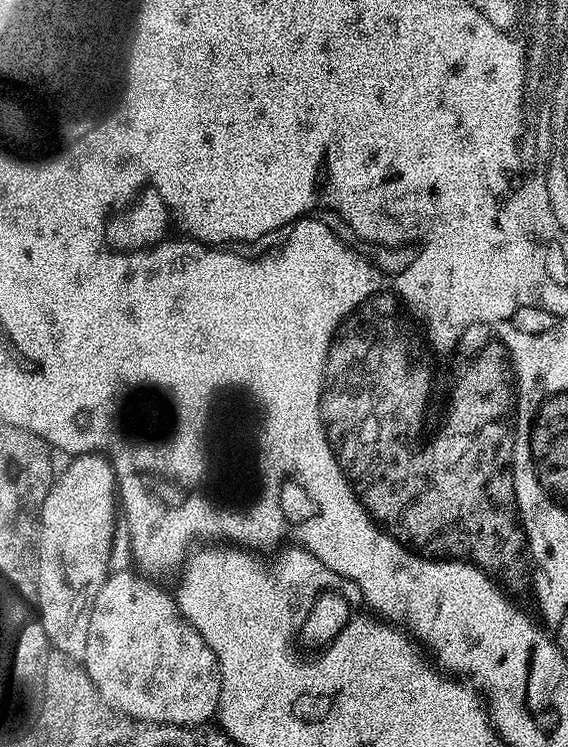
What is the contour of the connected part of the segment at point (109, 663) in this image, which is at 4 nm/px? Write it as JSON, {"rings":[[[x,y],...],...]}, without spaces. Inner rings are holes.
{"rings":[[[130,568],[117,569],[108,576],[91,608],[82,666],[105,705],[133,721],[205,725],[220,707],[217,656],[181,615],[175,597],[150,580]]]}

